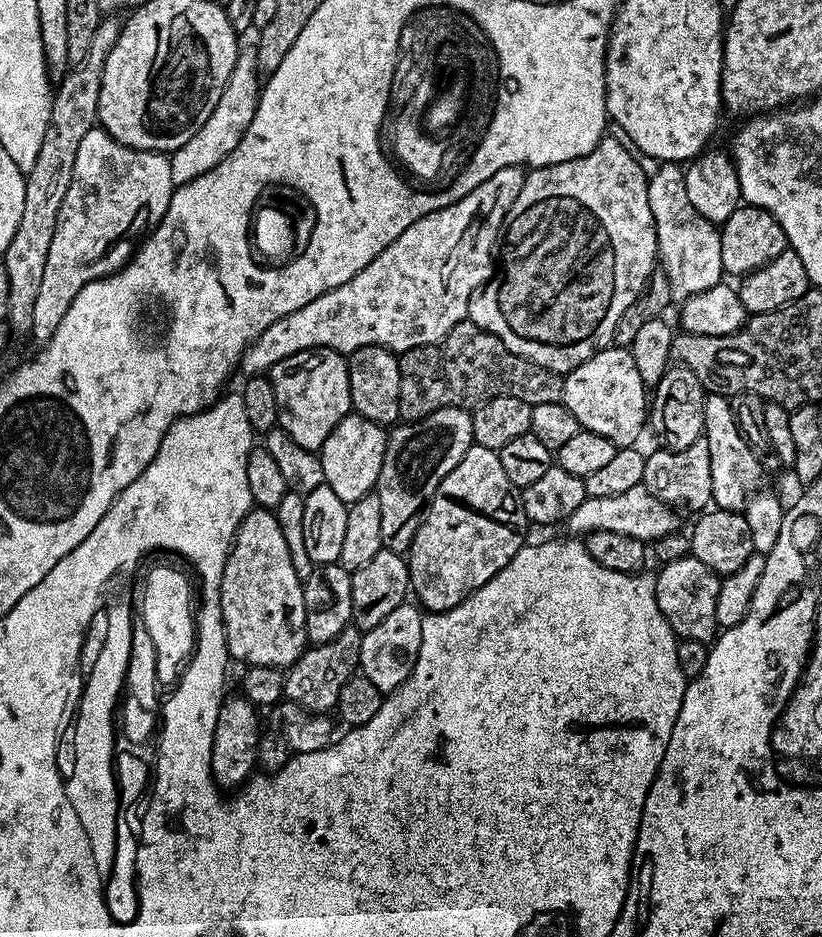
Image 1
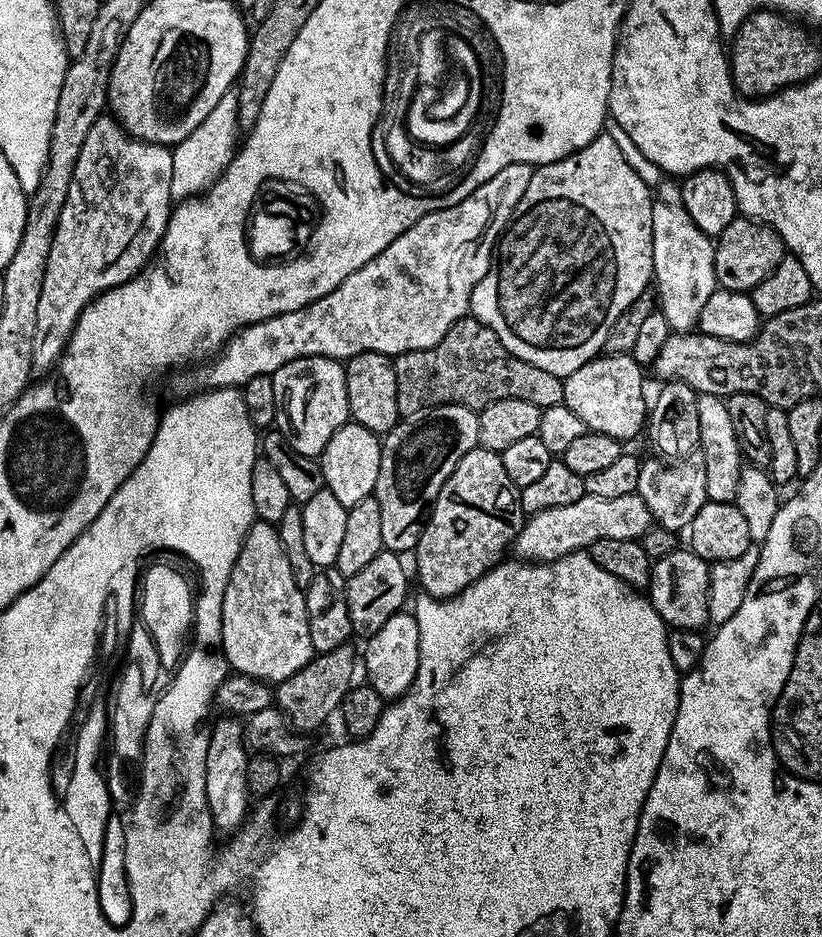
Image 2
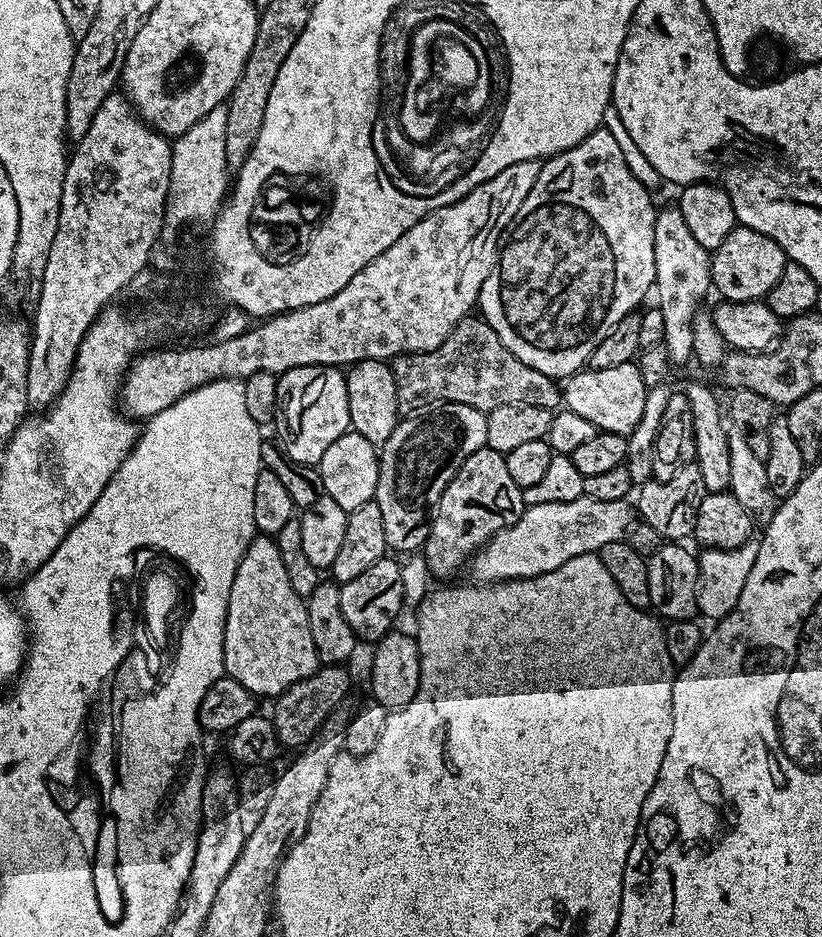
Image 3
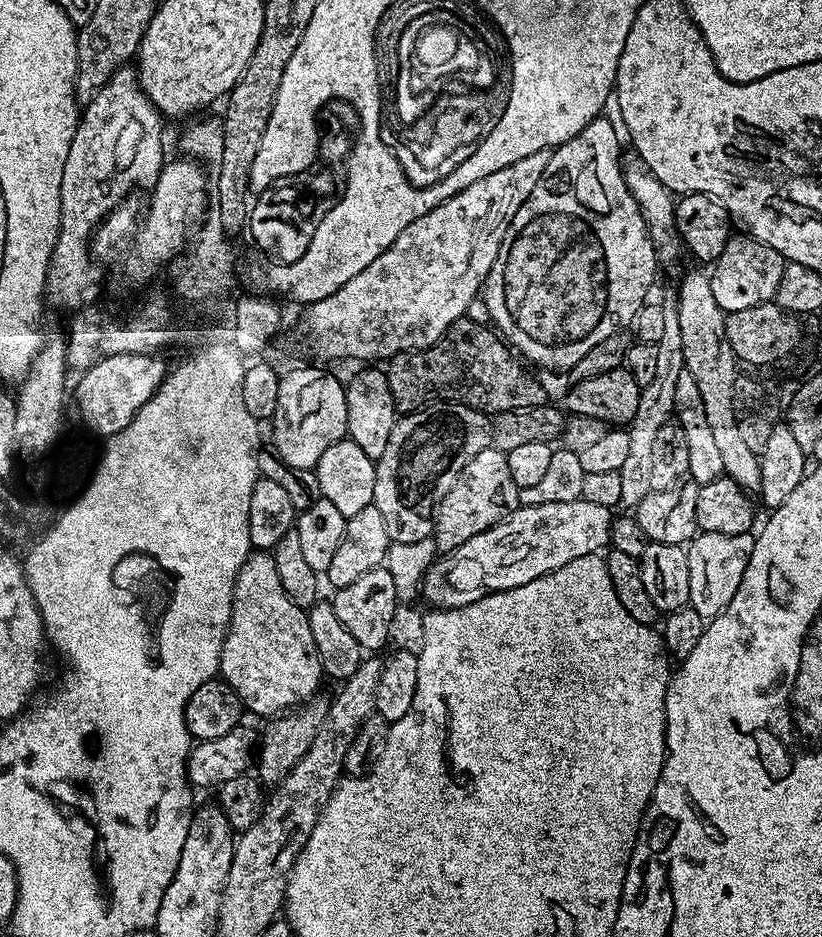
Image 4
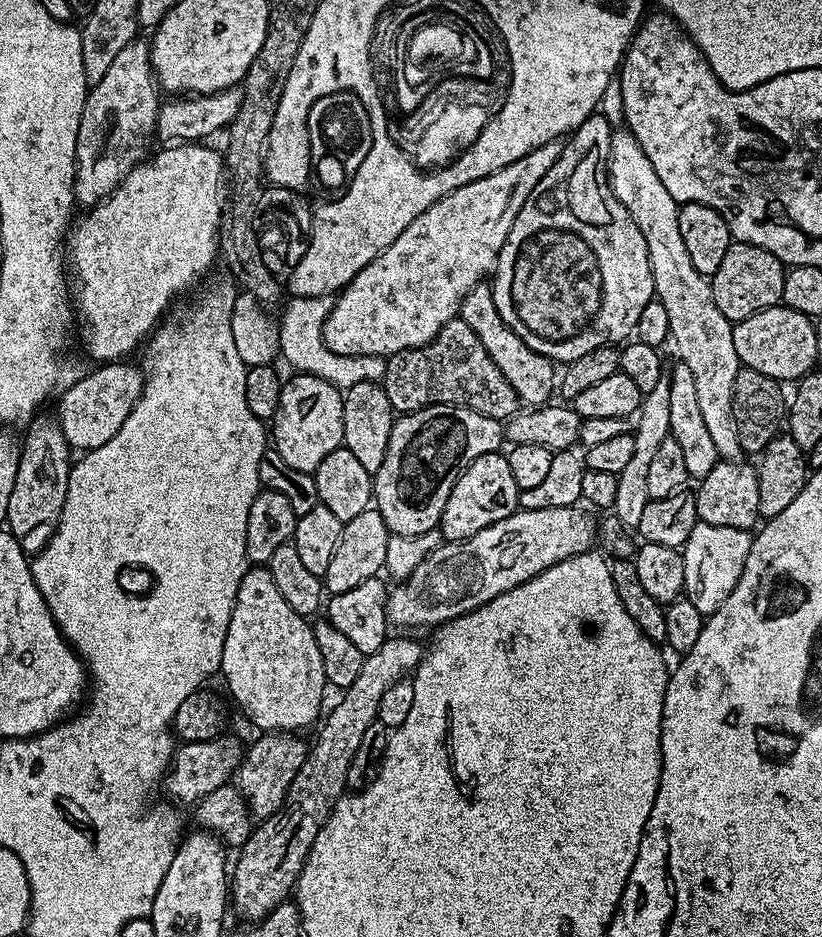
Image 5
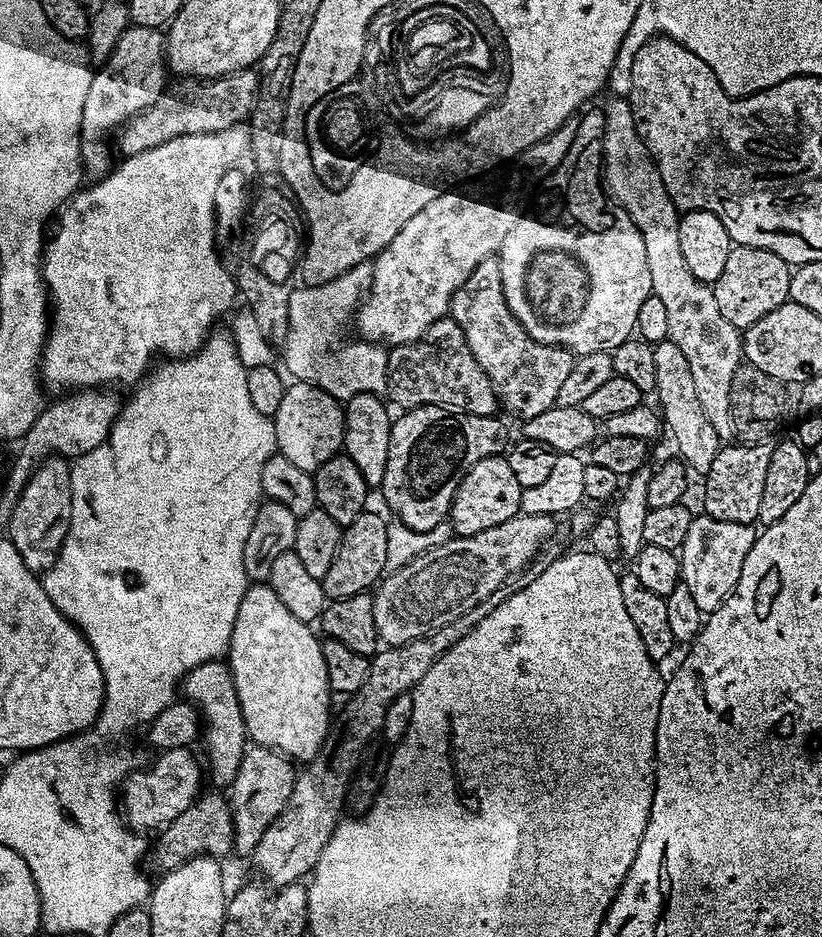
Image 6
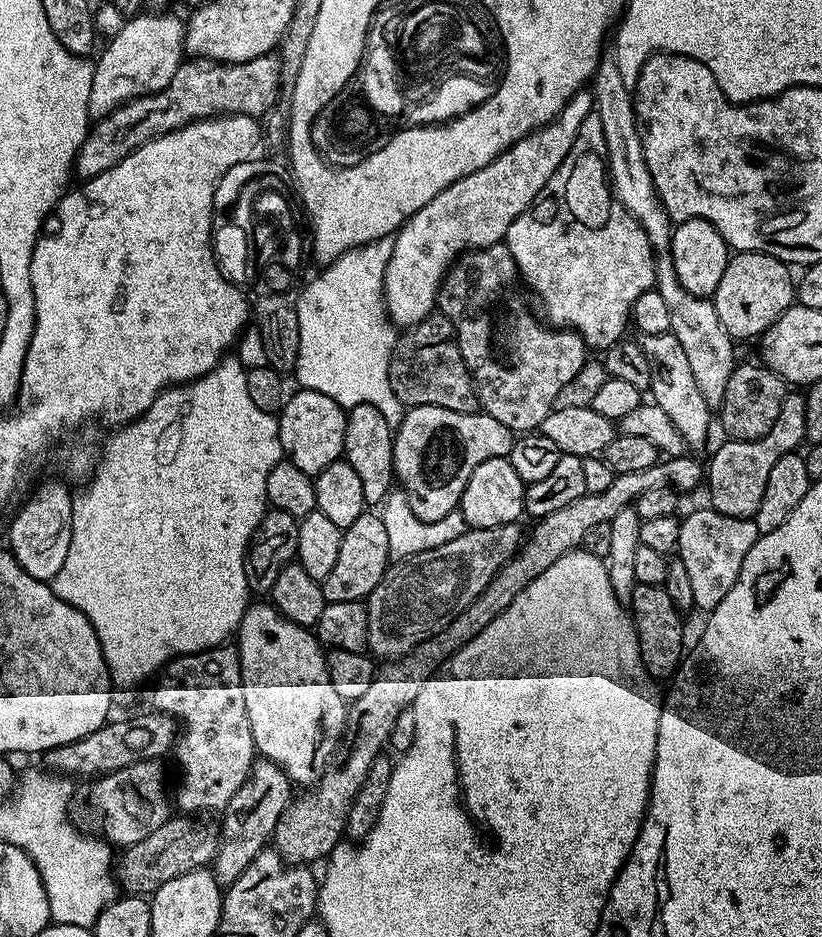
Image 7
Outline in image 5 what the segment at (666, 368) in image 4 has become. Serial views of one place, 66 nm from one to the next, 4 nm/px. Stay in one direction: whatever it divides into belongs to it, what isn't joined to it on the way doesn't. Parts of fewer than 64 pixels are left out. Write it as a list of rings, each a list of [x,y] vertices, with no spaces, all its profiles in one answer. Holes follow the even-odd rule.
[[[660,379],[654,390],[643,393],[640,411],[634,420],[634,455],[630,458],[626,470],[618,476],[618,495],[614,497],[611,511],[629,530],[636,530],[648,504],[650,494],[650,466],[654,462],[654,454],[658,446],[670,436],[670,386],[667,379]],[[636,423],[636,424],[635,424]],[[636,428],[636,429],[635,429]]]

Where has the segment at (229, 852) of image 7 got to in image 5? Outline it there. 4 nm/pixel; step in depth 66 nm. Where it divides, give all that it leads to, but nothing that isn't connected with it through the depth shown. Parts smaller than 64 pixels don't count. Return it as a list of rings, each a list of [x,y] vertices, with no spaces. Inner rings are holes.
[[[270,732],[257,736],[260,737],[252,745],[250,743],[247,745],[244,759],[240,762],[238,787],[248,802],[251,815],[257,821],[262,821],[275,814],[284,805],[284,799],[290,790],[290,782],[294,782],[294,774],[298,774],[298,770],[302,770],[302,762],[306,762],[310,744],[307,739],[305,741],[299,740],[301,737],[291,732]]]

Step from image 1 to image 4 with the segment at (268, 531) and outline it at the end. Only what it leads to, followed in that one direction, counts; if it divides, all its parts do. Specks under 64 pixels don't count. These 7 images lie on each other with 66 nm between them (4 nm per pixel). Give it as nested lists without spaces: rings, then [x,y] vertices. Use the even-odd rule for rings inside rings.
[[[253,551],[238,574],[232,595],[232,617],[220,651],[219,675],[236,691],[249,713],[252,711],[254,715],[264,716],[263,718],[279,716],[305,700],[311,700],[321,691],[322,669],[318,646],[314,646],[314,634],[310,634],[307,611],[294,606],[294,602],[290,602],[290,598],[282,590],[278,566],[274,566],[271,551]]]

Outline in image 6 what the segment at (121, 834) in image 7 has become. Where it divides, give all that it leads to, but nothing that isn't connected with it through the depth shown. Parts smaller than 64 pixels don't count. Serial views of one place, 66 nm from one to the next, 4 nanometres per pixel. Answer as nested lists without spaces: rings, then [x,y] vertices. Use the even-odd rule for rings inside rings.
[[[191,747],[161,751],[149,768],[129,771],[122,781],[118,800],[127,827],[137,834],[148,834],[151,828],[160,830],[168,825],[201,795],[200,783],[206,780],[202,760],[195,756]]]

